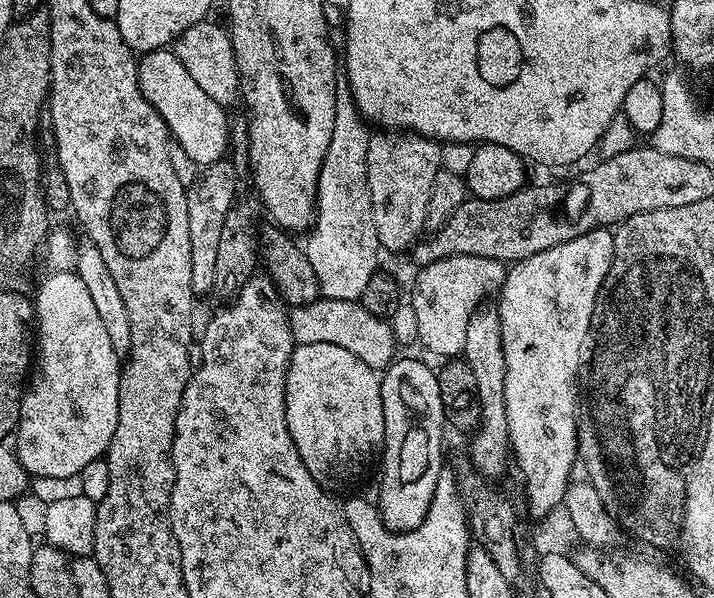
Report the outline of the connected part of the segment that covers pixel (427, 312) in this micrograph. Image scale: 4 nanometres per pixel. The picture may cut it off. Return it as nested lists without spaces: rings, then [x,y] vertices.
[[[447,256],[423,265],[416,276],[416,285],[412,288],[412,312],[416,315],[416,332],[420,340],[439,358],[456,358],[466,346],[466,328],[470,326],[470,318],[477,308],[485,303],[484,296],[499,293],[504,283],[506,268],[494,258],[481,256]]]

